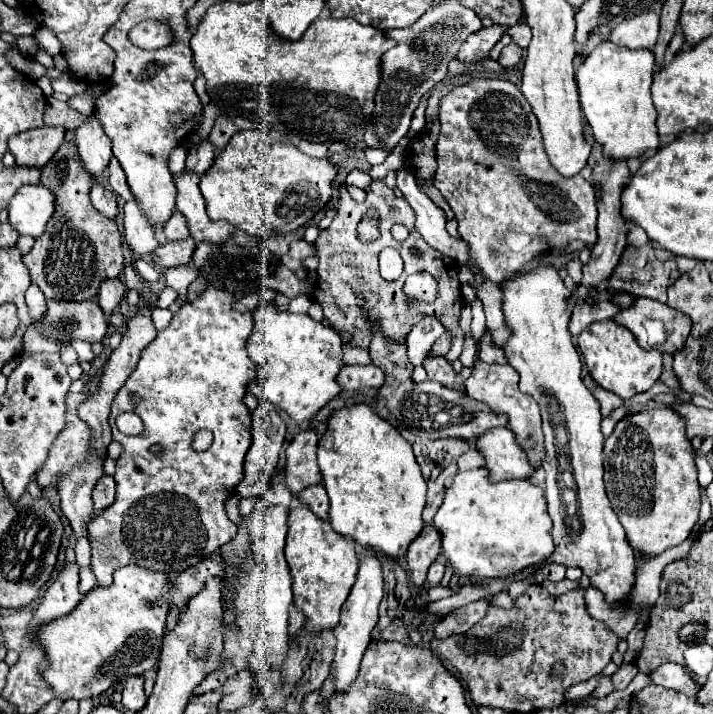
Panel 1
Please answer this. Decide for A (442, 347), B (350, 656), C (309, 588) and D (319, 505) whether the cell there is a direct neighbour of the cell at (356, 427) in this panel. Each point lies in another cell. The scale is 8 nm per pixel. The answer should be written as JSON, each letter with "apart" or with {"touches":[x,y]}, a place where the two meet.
{"A":"apart","B":{"touches":[372,549]},"C":{"touches":[340,534]},"D":{"touches":[328,500]}}

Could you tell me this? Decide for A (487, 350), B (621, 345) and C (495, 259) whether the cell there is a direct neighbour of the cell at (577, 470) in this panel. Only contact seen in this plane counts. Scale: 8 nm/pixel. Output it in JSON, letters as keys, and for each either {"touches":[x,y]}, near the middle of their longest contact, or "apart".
{"A":{"touches":[504,354]},"B":{"touches":[578,351]},"C":{"touches":[515,273]}}

